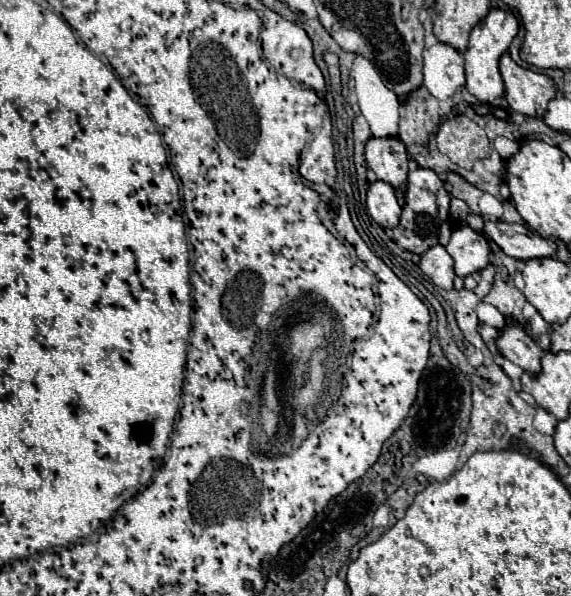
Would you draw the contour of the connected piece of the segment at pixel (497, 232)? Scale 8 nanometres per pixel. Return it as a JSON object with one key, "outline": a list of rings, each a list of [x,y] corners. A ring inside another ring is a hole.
{"outline":[[[483,222],[481,232],[489,236],[507,256],[517,260],[539,260],[555,256],[555,244],[545,240],[531,228],[523,224],[507,224],[507,222]]]}

